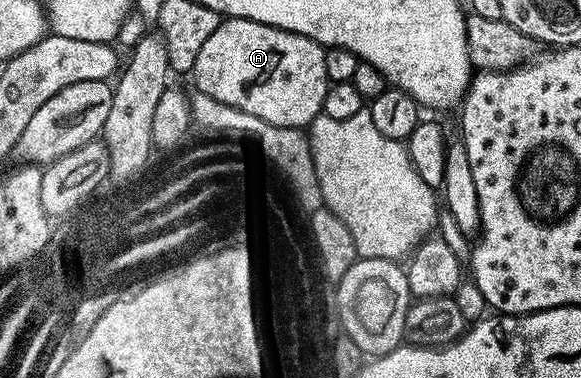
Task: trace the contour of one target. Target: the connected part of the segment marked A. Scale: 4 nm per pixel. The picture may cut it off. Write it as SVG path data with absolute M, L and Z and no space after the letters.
M226 17L219 22L216 33L212 33L212 37L208 37L208 41L204 41L200 48L192 72L193 86L208 93L208 97L216 97L216 101L224 105L232 105L236 109L244 109L244 113L252 113L252 117L260 117L260 121L268 121L281 127L306 129L317 115L322 114L324 93L328 93L331 85L328 69L324 69L325 56L325 47L300 33L264 25L251 19Z

